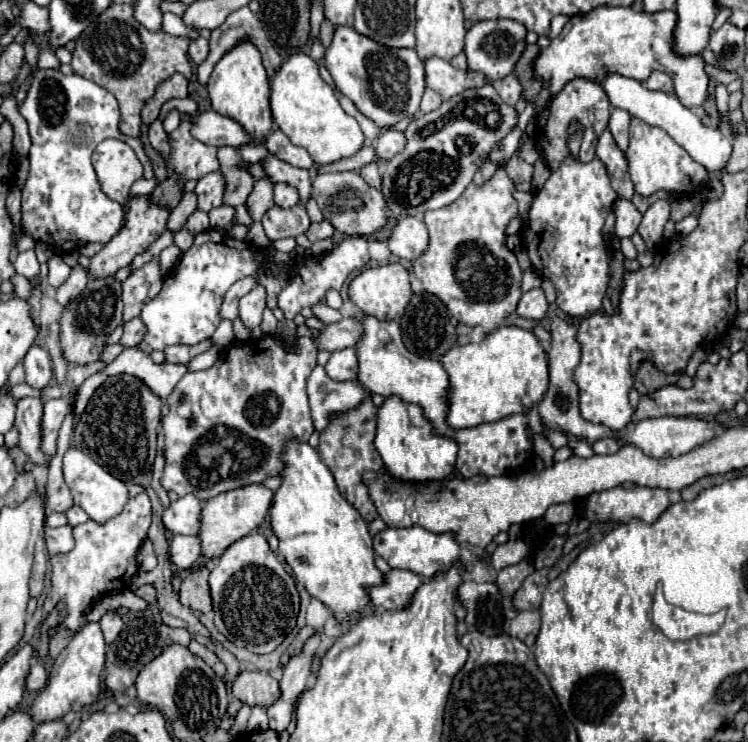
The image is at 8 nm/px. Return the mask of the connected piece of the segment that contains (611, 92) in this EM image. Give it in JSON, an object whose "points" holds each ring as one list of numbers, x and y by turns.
{"points":[[608,74,608,78,602,82,610,104,614,108,622,108,628,110,632,116,648,122,650,126,658,126,662,130,666,130,684,150,688,150,688,154,700,162,708,172,718,172,726,166,730,154,732,154,732,142,730,138,726,138,718,128,714,126,704,126,700,122,700,118,686,108,674,94,664,94,664,92,654,92,648,90,642,82,618,76,618,74]]}

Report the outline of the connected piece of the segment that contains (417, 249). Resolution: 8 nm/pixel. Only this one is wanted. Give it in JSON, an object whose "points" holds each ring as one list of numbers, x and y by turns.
{"points":[[406,216,398,220,390,238,386,240,392,254,398,258,414,260,428,246,428,230,424,230,424,222,416,216]]}

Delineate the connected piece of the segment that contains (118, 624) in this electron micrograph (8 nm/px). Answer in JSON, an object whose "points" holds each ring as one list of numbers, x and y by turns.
{"points":[[110,610,106,612,102,618,100,618,100,628,102,628,102,634,104,634,104,640,106,644,112,644,116,640,116,636,120,634,120,630,124,628,124,622,120,618,120,614,116,610]]}

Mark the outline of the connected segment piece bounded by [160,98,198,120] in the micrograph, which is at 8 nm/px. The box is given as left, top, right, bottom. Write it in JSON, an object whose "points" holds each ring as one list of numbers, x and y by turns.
{"points":[[174,98,174,100,168,100,168,102,162,106,162,110,160,110,160,120,164,120,170,110,178,110,180,114,190,114,190,116,192,116,192,114,198,112,198,106,196,106,196,102,194,102,192,98,182,98,182,100]]}

